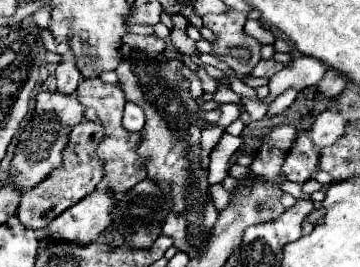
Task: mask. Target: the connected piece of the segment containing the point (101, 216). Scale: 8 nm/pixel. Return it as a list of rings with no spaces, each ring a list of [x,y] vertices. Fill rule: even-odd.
[[[104,189],[92,191],[78,205],[58,215],[46,229],[44,237],[50,241],[72,241],[74,245],[90,245],[110,225],[112,211],[116,207],[116,195]]]

